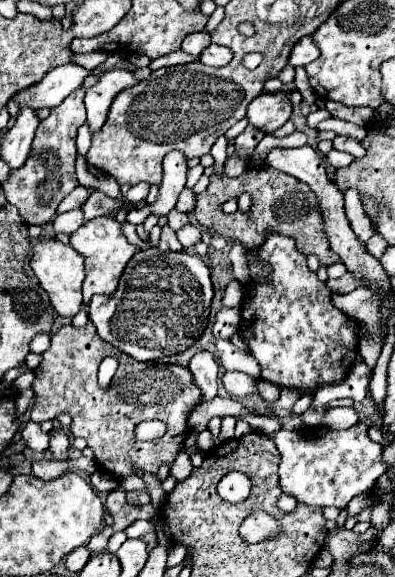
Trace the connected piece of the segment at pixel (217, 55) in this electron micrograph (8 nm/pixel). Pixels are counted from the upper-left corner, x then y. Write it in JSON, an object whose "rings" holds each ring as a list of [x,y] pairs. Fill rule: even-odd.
{"rings":[[[210,45],[204,49],[204,53],[200,55],[200,61],[204,65],[210,65],[210,67],[224,67],[232,61],[232,51],[228,47],[222,47],[222,45]]]}

